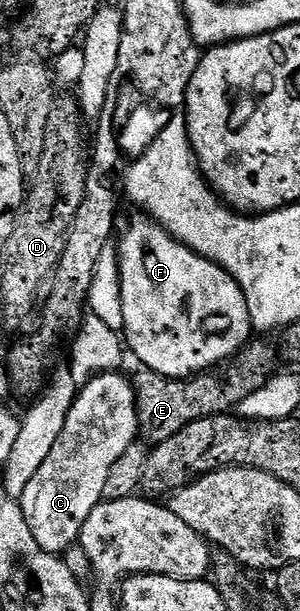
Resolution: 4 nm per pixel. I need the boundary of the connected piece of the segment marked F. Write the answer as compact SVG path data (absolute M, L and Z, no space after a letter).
M141 219L142 221L134 221L126 230L121 233L116 241L118 250L118 282L122 288L122 306L124 307L124 341L136 356L142 360L141 364L145 368L150 369L153 373L159 373L165 377L176 377L179 379L189 379L196 373L205 373L207 369L213 369L216 365L221 365L224 361L229 361L243 345L247 344L252 337L252 326L250 316L248 315L248 303L244 299L244 295L240 291L240 287L232 278L223 271L219 265L212 264L208 259L201 257L199 253L194 253L186 245L181 245L179 241L175 241L170 234L164 232L159 225L154 224L149 219Z

